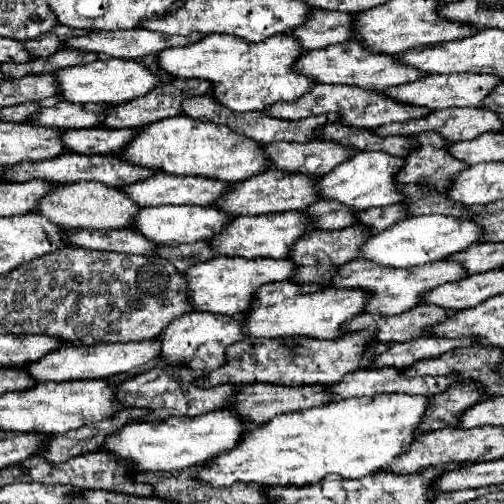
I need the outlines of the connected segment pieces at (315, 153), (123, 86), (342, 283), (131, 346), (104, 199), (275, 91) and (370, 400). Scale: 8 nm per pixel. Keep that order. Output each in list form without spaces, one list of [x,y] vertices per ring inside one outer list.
[[[312,140],[312,142],[282,142],[282,144],[264,144],[274,168],[284,172],[302,172],[308,176],[322,176],[322,172],[330,172],[346,160],[346,156],[354,156],[350,148],[342,148],[342,144],[334,144],[334,140]]]
[[[100,58],[96,62],[84,64],[84,66],[72,66],[62,68],[54,72],[58,80],[58,90],[62,100],[68,102],[94,102],[94,104],[126,104],[138,96],[146,96],[150,90],[154,90],[158,84],[162,84],[162,78],[148,70],[142,62],[136,60],[120,60],[120,58]]]
[[[366,258],[352,260],[350,264],[344,264],[332,280],[334,288],[364,288],[372,292],[372,300],[366,306],[366,312],[374,314],[400,314],[408,312],[410,308],[416,308],[422,302],[422,294],[448,284],[448,282],[458,282],[466,278],[466,268],[454,260],[440,260],[438,264],[422,264],[422,268],[378,268],[378,264],[370,264]]]
[[[142,340],[142,342],[104,342],[104,344],[92,344],[90,348],[74,348],[62,346],[56,352],[46,354],[38,362],[30,362],[26,368],[32,378],[38,382],[66,382],[66,380],[88,380],[88,378],[110,378],[122,372],[128,372],[132,368],[138,368],[142,364],[154,362],[160,356],[160,340]]]
[[[74,182],[74,184],[62,184],[54,192],[50,192],[44,200],[38,204],[38,212],[44,214],[48,220],[80,230],[122,230],[122,228],[132,228],[134,214],[138,214],[140,206],[126,196],[126,192],[120,192],[118,188],[98,184],[98,182]]]
[[[278,34],[258,44],[250,44],[248,40],[234,40],[234,36],[204,36],[200,42],[160,52],[158,60],[160,66],[172,76],[210,80],[214,98],[218,98],[220,104],[228,106],[230,110],[252,112],[252,110],[266,110],[278,102],[294,102],[316,86],[314,80],[310,80],[308,76],[298,76],[298,72],[294,72],[294,60],[298,60],[298,56],[302,56],[302,46],[290,34]]]
[[[378,394],[338,400],[306,412],[282,414],[246,434],[232,452],[206,462],[206,468],[196,478],[214,488],[224,488],[234,482],[306,486],[320,482],[326,474],[338,474],[348,480],[370,476],[388,470],[402,452],[412,448],[414,432],[424,422],[426,410],[428,396]]]

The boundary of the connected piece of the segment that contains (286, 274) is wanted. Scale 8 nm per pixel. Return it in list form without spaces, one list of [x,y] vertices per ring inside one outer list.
[[[218,256],[208,262],[200,262],[192,266],[186,272],[188,278],[188,288],[190,288],[190,298],[194,308],[202,312],[216,312],[216,314],[236,314],[236,312],[248,312],[252,308],[256,290],[262,288],[264,284],[280,282],[280,280],[290,280],[296,272],[296,264],[290,262],[288,258],[274,260],[274,258],[230,258],[230,256]]]

